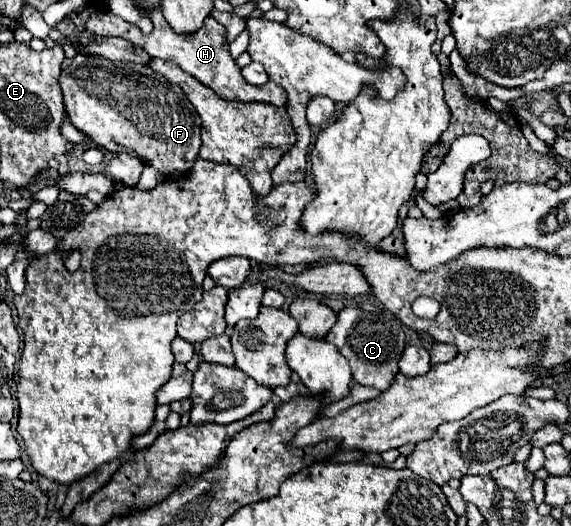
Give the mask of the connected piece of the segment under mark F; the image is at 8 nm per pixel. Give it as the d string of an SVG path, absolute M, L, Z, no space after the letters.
M77 53L73 59L63 59L61 75L57 81L63 91L63 103L69 121L99 147L111 153L137 155L145 163L153 163L153 167L163 175L171 175L175 171L185 173L193 165L193 159L197 157L201 147L201 117L185 97L181 87L169 83L151 67L135 63L117 63Z

